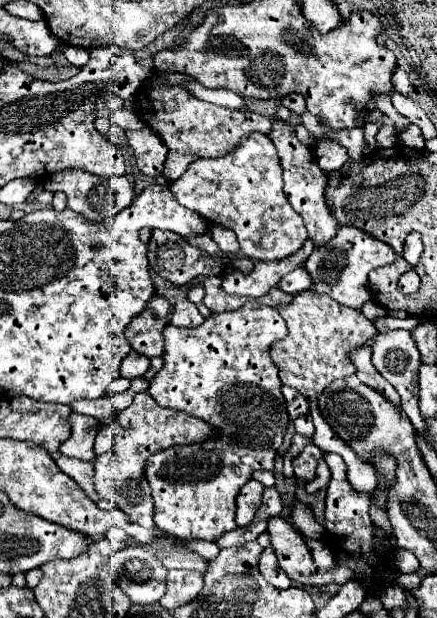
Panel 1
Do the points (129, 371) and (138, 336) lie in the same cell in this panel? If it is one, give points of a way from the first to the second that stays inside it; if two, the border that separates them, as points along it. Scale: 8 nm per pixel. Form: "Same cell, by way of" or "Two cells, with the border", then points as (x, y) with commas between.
Two cells, with the border (132, 350), (138, 352), (140, 355), (143, 355), (144, 357), (150, 358), (151, 360)

